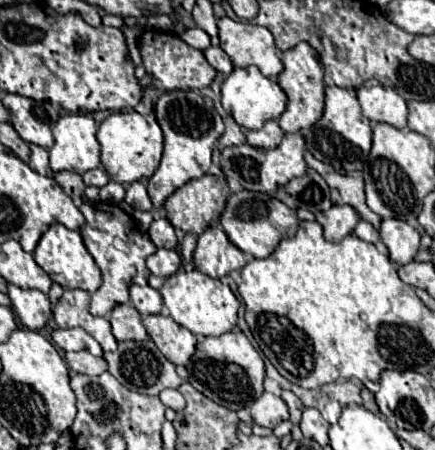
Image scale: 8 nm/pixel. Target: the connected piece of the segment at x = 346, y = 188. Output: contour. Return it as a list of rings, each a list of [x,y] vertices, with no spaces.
[[[309,151],[305,153],[305,161],[311,169],[315,169],[327,181],[327,185],[331,189],[331,203],[333,205],[351,205],[363,221],[367,221],[375,229],[379,229],[381,217],[377,213],[373,213],[365,203],[363,175],[359,171],[339,173],[333,167],[329,167],[329,163],[317,161]]]

